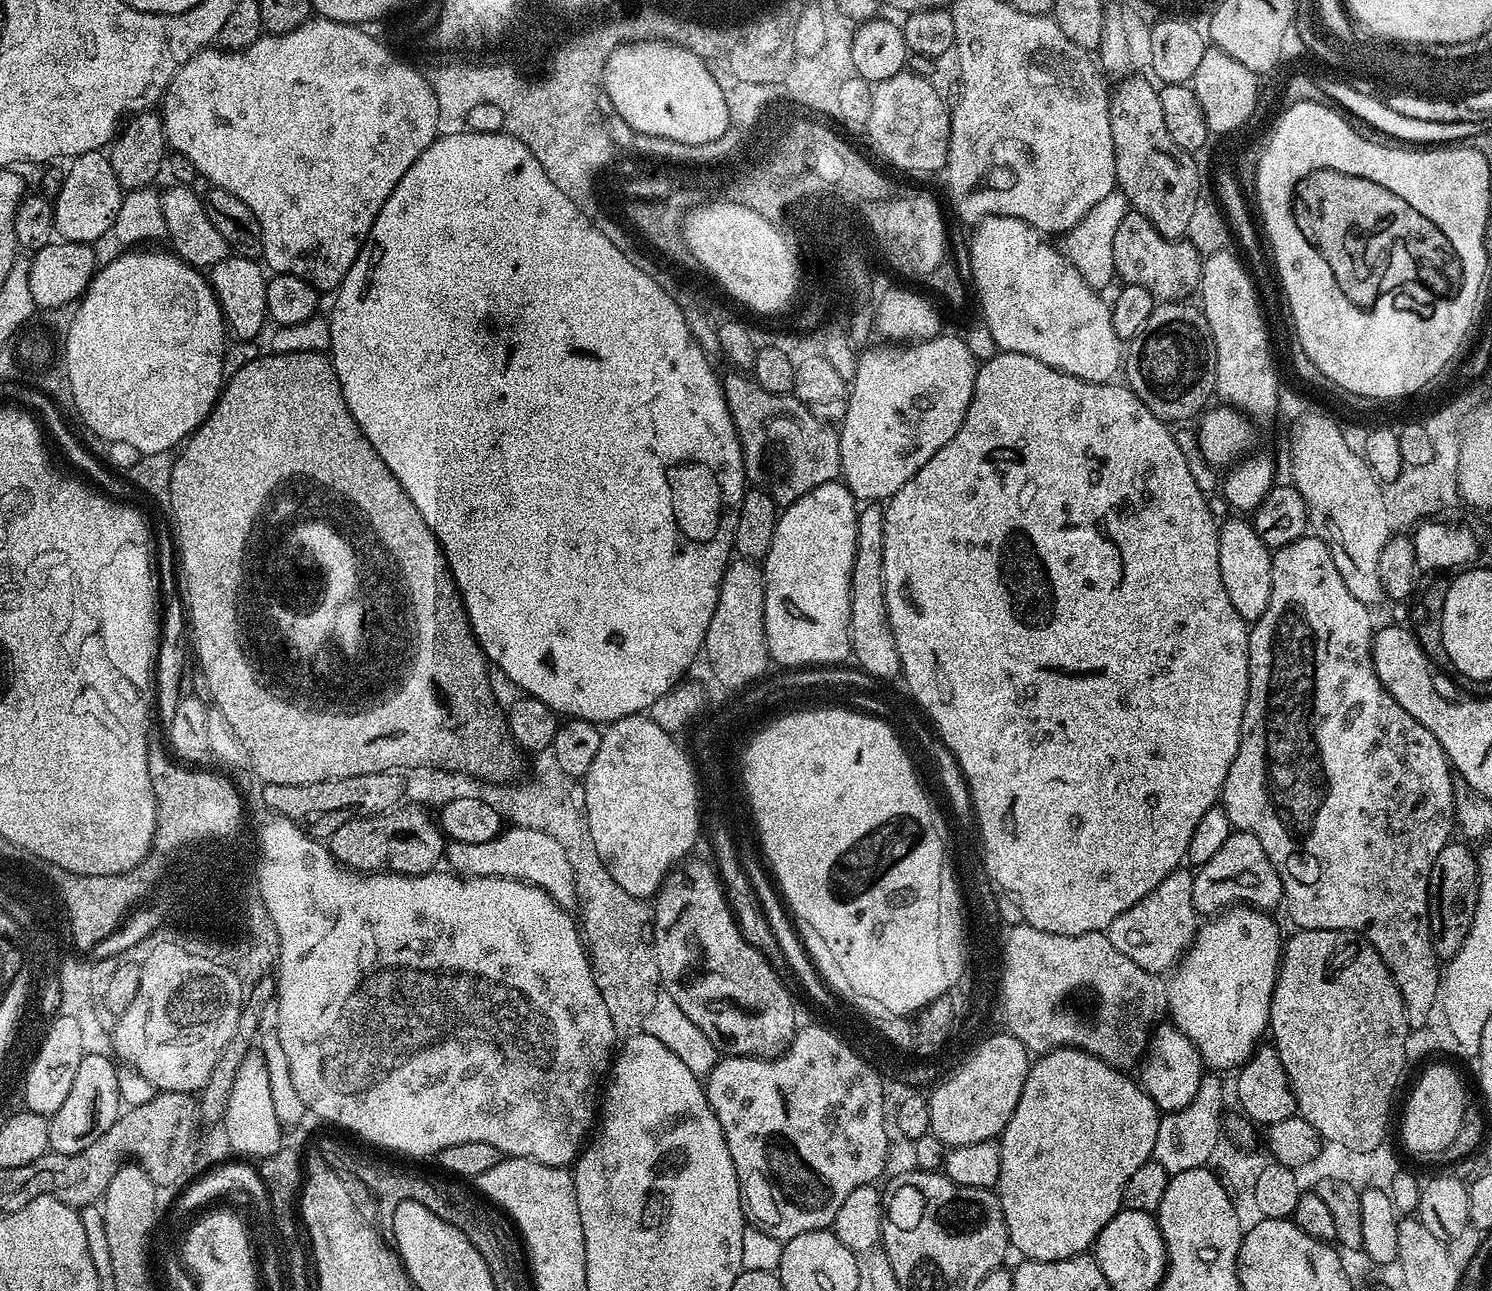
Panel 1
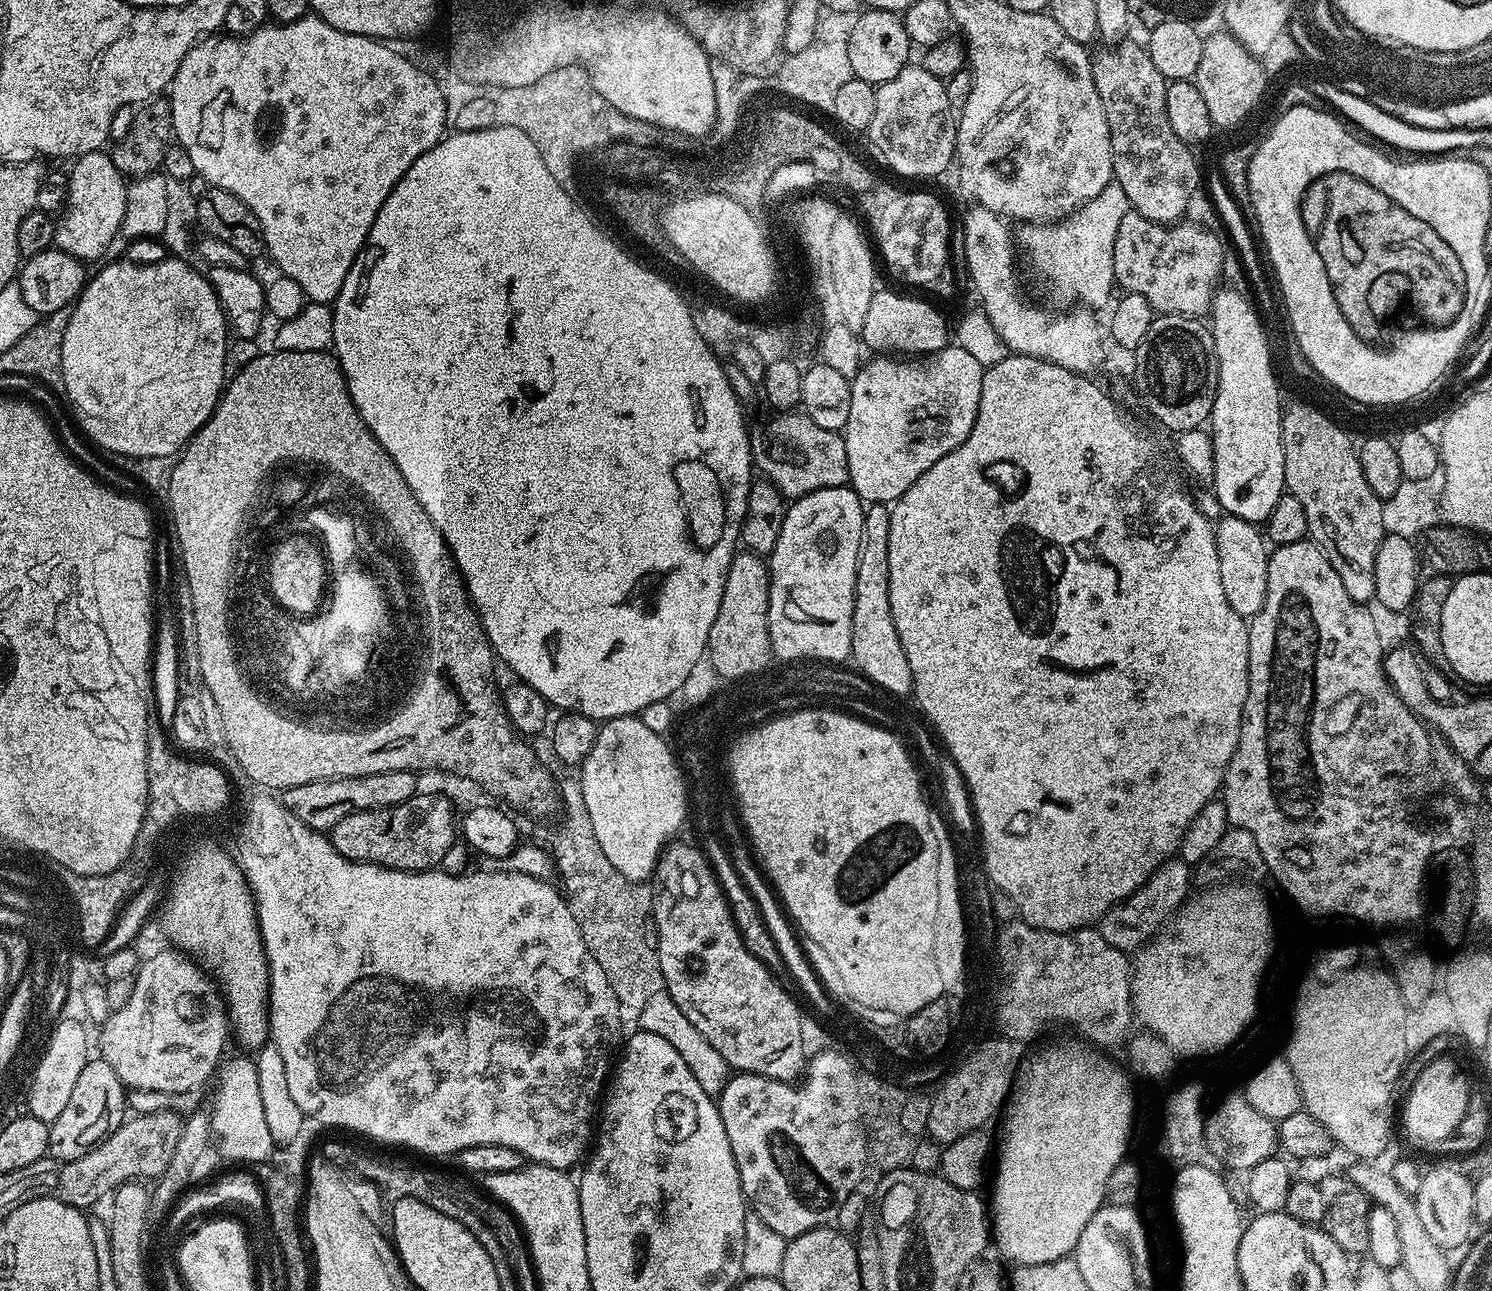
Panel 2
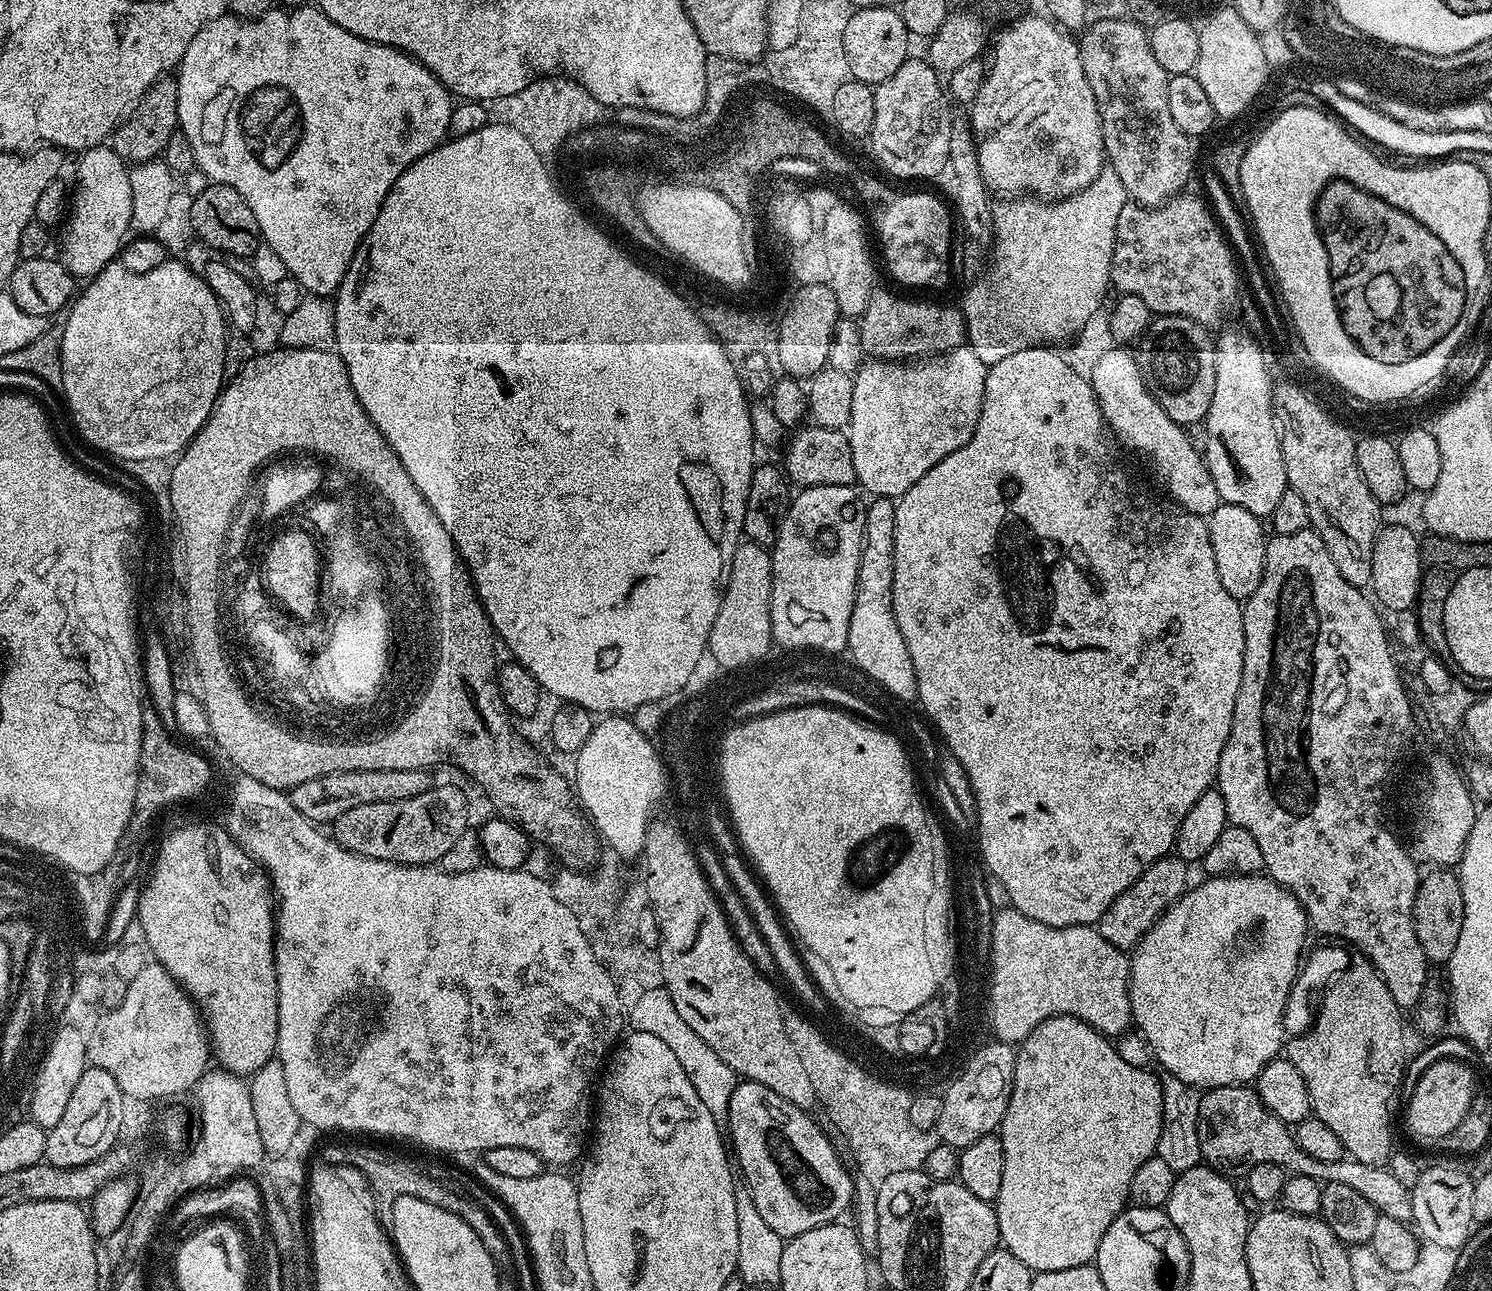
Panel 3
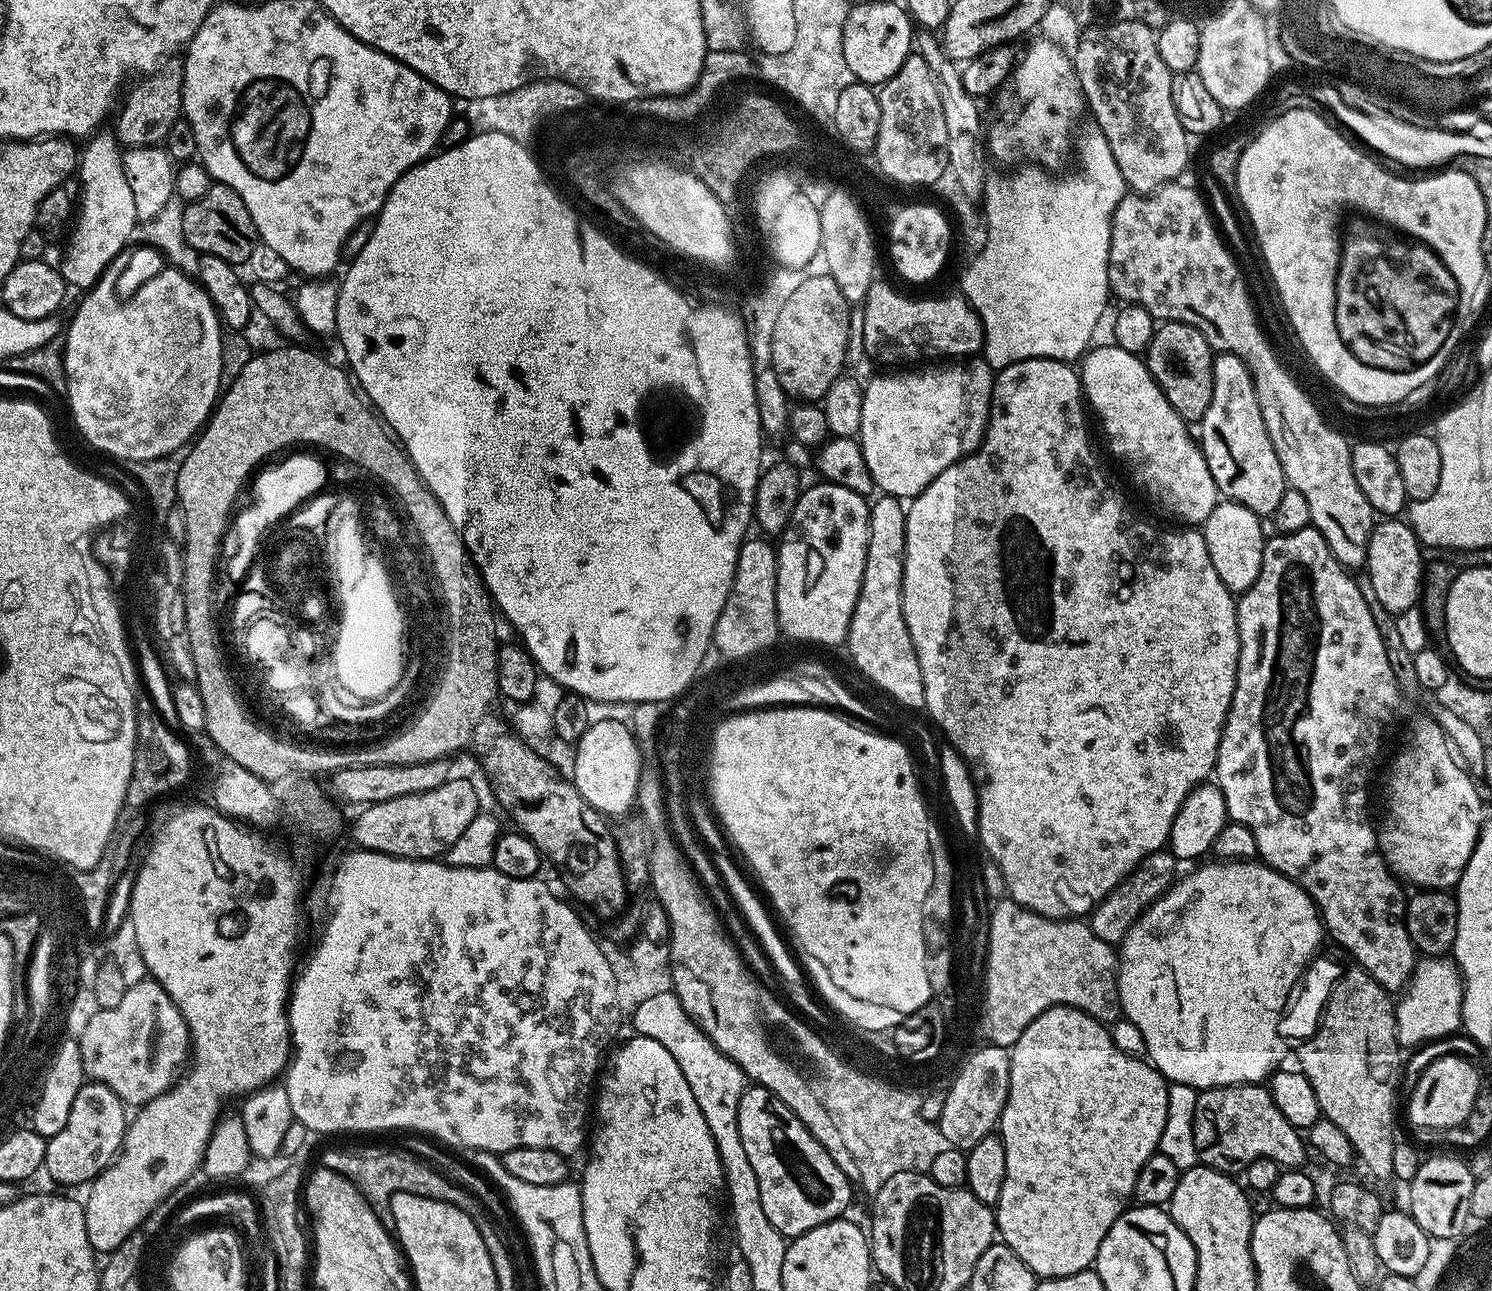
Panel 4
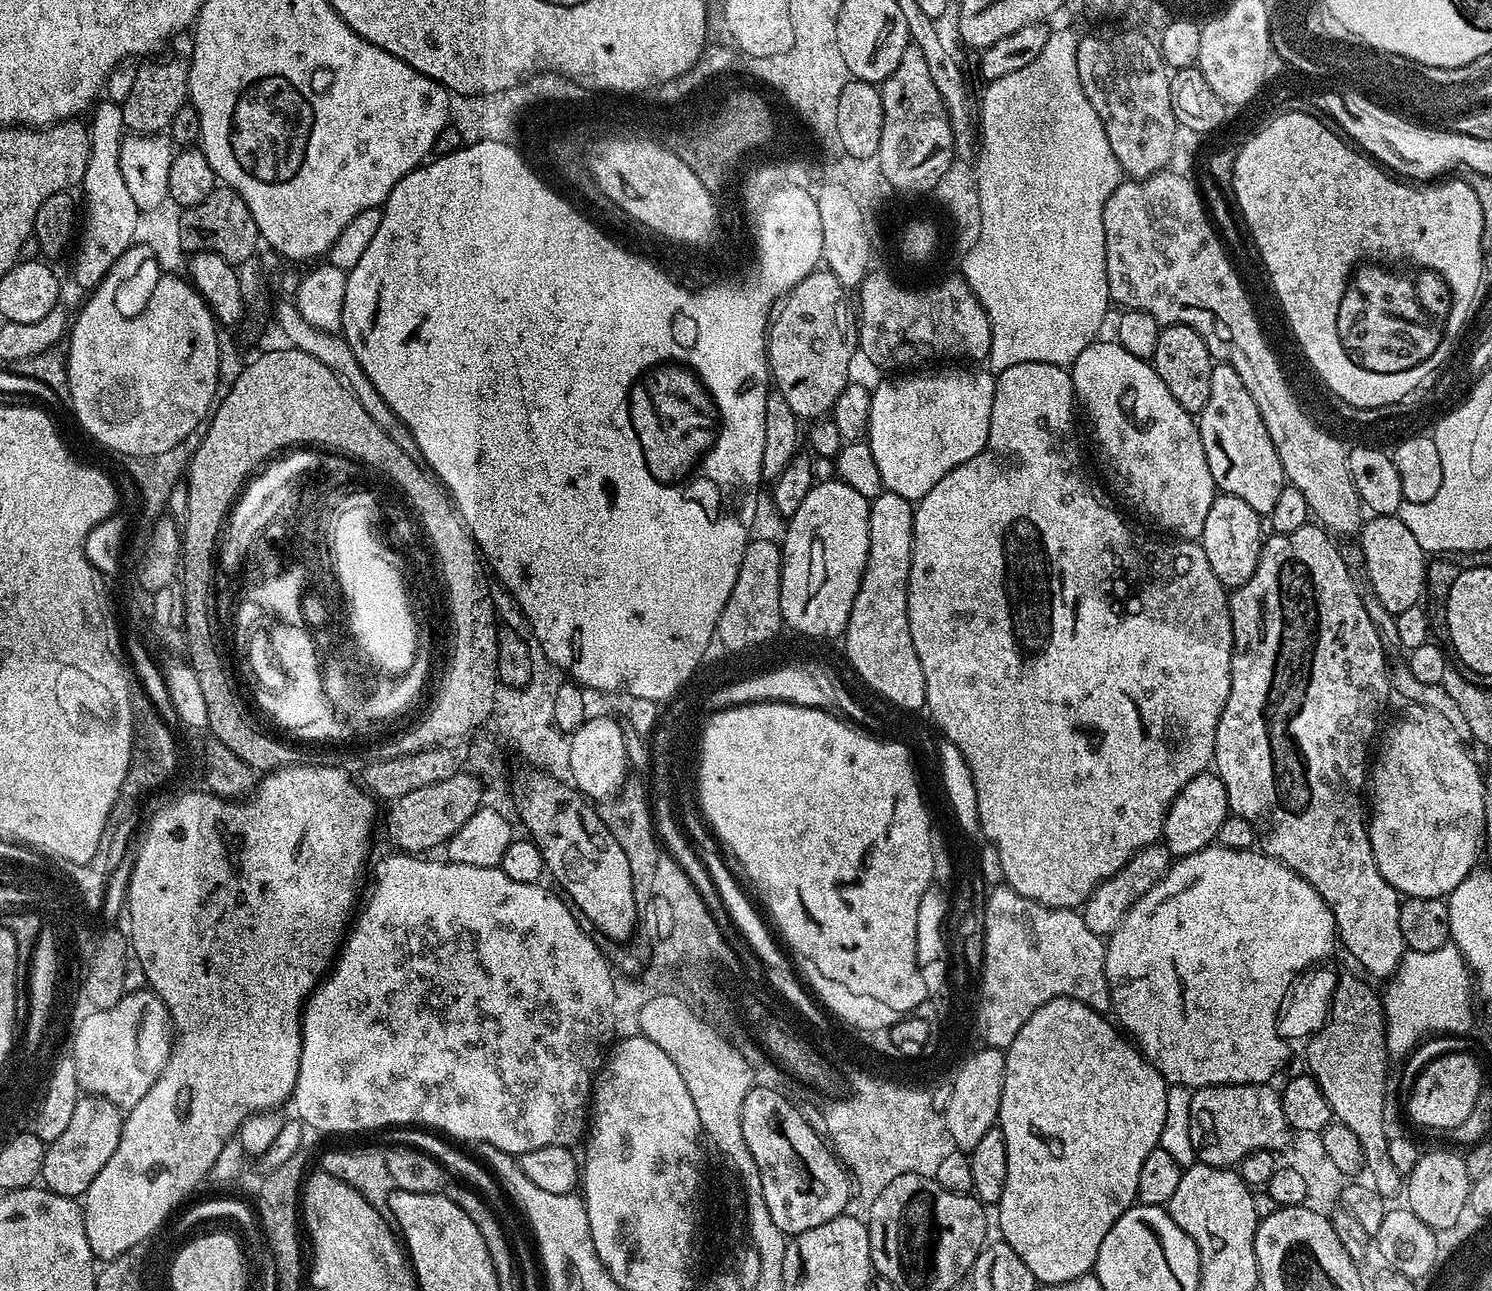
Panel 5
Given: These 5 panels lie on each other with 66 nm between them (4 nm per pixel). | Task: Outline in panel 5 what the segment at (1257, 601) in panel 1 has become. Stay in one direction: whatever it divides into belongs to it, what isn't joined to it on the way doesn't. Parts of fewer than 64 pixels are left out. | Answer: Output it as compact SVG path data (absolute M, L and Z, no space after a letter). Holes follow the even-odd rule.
M1218 494L1212 500L1210 514L1206 514L1206 526L1202 526L1202 534L1198 543L1206 550L1206 559L1218 574L1218 582L1222 582L1225 588L1231 590L1242 586L1254 574L1260 557L1260 513L1250 510L1242 498Z

